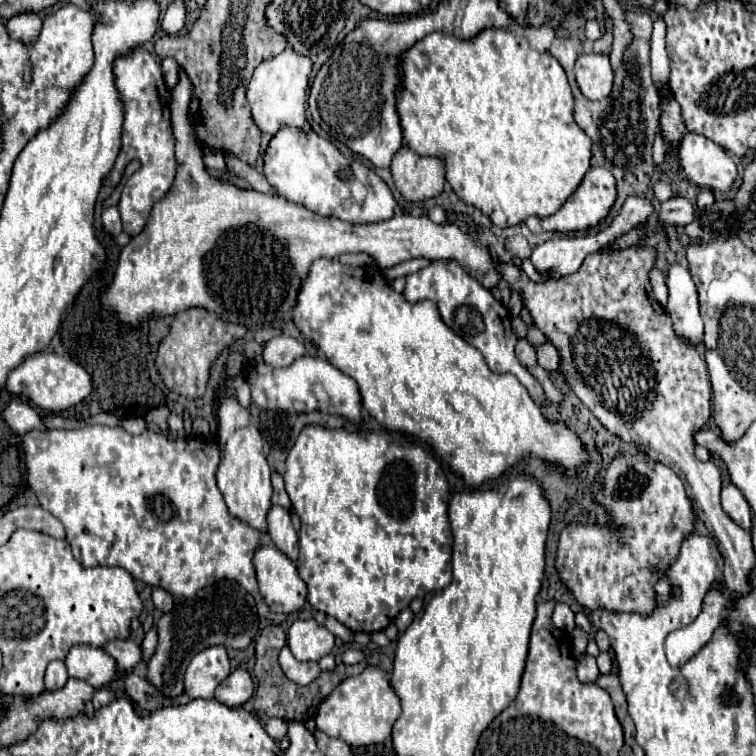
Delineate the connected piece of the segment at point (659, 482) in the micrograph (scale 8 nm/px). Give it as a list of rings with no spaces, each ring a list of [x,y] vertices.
[[[644,452],[638,454],[620,454],[614,458],[606,470],[604,486],[598,492],[598,502],[604,504],[608,514],[612,516],[616,528],[600,528],[600,526],[582,526],[570,524],[560,534],[560,548],[556,556],[556,568],[562,582],[574,594],[574,598],[588,610],[606,608],[614,612],[638,612],[650,614],[656,604],[654,584],[664,574],[664,570],[676,560],[680,550],[680,540],[694,532],[694,512],[692,504],[686,496],[684,484],[680,476]]]

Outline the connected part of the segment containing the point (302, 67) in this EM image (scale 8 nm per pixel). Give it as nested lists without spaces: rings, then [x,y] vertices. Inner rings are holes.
[[[290,46],[278,56],[264,60],[264,64],[256,68],[248,84],[246,96],[252,108],[254,122],[262,132],[276,134],[282,126],[310,130],[310,124],[306,120],[306,98],[308,98],[308,86],[310,86],[310,72],[312,72],[312,60],[308,56],[300,56]]]

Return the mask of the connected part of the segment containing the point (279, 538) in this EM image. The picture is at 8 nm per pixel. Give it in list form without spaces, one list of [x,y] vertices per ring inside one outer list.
[[[272,506],[268,512],[268,534],[274,546],[284,552],[292,562],[298,560],[298,534],[292,526],[290,512],[282,506]]]

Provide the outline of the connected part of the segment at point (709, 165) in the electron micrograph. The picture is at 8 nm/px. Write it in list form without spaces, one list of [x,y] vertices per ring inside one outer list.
[[[684,134],[680,146],[680,166],[686,176],[702,188],[728,192],[738,178],[736,164],[724,148],[700,134]]]

